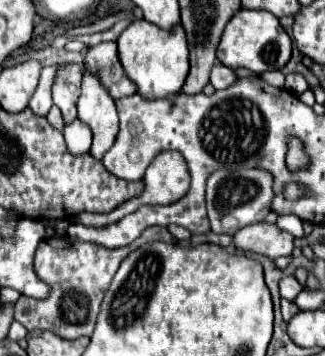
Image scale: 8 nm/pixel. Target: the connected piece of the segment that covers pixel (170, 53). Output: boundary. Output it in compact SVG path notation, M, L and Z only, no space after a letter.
M136 20L118 38L118 58L142 98L166 98L178 94L188 74L188 44L184 28L174 26L172 30L162 30L146 20Z

